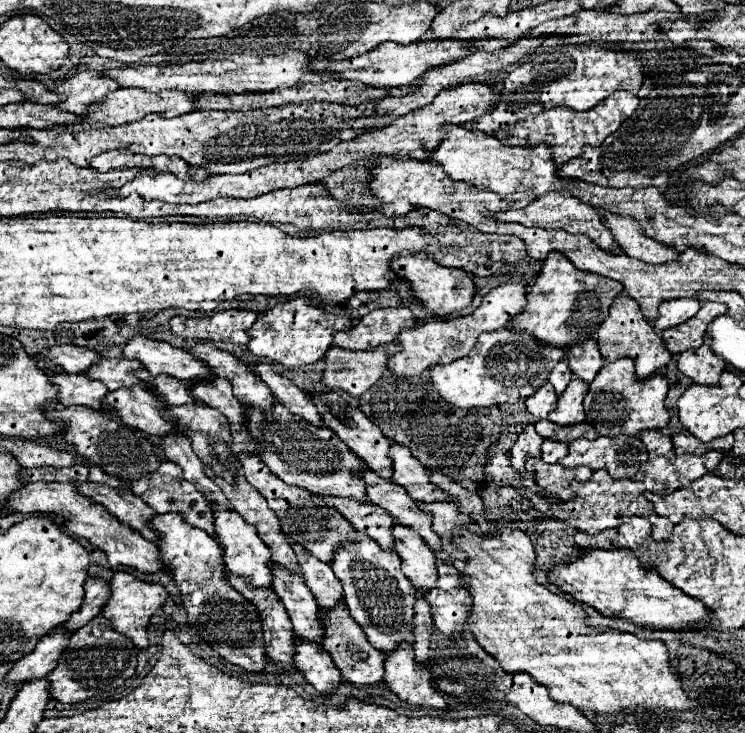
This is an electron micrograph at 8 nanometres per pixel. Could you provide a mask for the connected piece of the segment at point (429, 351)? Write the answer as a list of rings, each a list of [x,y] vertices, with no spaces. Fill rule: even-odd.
[[[508,281],[494,287],[488,295],[484,295],[482,305],[470,315],[448,319],[448,321],[428,321],[424,325],[404,329],[398,339],[402,343],[402,351],[392,355],[388,361],[388,369],[396,375],[418,375],[424,369],[430,369],[440,363],[452,363],[460,357],[466,357],[474,347],[476,339],[484,331],[496,331],[506,327],[512,317],[516,317],[526,307],[526,281]]]

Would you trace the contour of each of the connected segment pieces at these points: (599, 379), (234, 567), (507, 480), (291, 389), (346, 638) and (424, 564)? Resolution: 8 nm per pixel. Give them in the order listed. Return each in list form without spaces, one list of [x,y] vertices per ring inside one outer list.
[[[618,359],[600,369],[600,373],[590,383],[584,399],[586,423],[594,425],[598,435],[636,435],[644,429],[662,429],[668,425],[670,415],[664,407],[668,393],[668,379],[660,373],[648,379],[636,379],[636,369],[632,359]]]
[[[210,503],[214,513],[214,531],[216,541],[222,547],[224,553],[224,565],[228,571],[236,573],[238,577],[244,577],[256,587],[270,587],[272,585],[272,569],[270,569],[270,549],[264,545],[264,541],[256,535],[256,527],[250,527],[236,511],[220,507],[216,503]]]
[[[494,445],[490,449],[490,461],[484,467],[484,471],[496,483],[502,483],[500,487],[514,487],[514,489],[526,489],[528,487],[532,493],[540,495],[540,489],[534,483],[534,475],[532,473],[518,473],[518,471],[514,471],[512,465],[510,465],[510,457],[498,445]]]
[[[258,363],[252,367],[252,371],[270,387],[270,391],[278,403],[282,403],[284,407],[288,407],[292,413],[300,415],[302,419],[310,421],[312,425],[322,427],[322,419],[320,419],[314,403],[308,401],[308,395],[302,389],[298,389],[292,381],[278,375],[270,363]]]
[[[344,601],[338,603],[332,611],[324,611],[320,607],[320,619],[322,619],[322,627],[324,627],[322,645],[330,653],[334,665],[340,669],[344,679],[354,683],[354,685],[380,685],[380,683],[384,683],[382,681],[382,675],[384,675],[384,653],[368,643],[362,627],[356,625],[354,619],[348,615],[346,603]]]
[[[394,523],[392,535],[396,541],[394,549],[402,559],[402,573],[420,591],[432,589],[438,581],[438,573],[436,573],[436,559],[430,547],[420,539],[420,535],[416,535],[416,531],[400,523]]]

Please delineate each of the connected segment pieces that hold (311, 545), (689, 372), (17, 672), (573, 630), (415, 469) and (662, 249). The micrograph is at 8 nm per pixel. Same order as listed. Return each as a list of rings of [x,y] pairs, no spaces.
[[[238,455],[238,459],[240,459],[242,473],[246,475],[248,483],[256,487],[260,495],[266,497],[268,505],[278,515],[282,531],[288,537],[292,537],[296,543],[300,543],[304,549],[308,549],[320,561],[330,563],[336,549],[342,545],[342,539],[352,537],[356,533],[356,529],[336,509],[324,503],[324,497],[312,495],[310,491],[304,491],[302,487],[292,487],[292,485],[286,485],[282,479],[276,479],[276,475],[272,475],[272,471],[264,467],[258,455]]]
[[[704,337],[704,345],[700,349],[684,351],[680,355],[678,369],[694,383],[718,385],[720,373],[726,369],[726,363],[710,349],[710,339]]]
[[[62,625],[52,629],[44,639],[40,639],[38,647],[32,653],[22,657],[14,665],[14,669],[8,673],[6,681],[24,683],[30,679],[46,677],[50,671],[56,669],[56,663],[64,651],[64,647],[68,647],[68,639],[70,639],[70,633],[64,631]]]
[[[506,527],[494,531],[494,533],[488,533],[488,535],[476,535],[472,531],[456,531],[452,533],[452,545],[456,545],[458,549],[462,549],[468,559],[466,559],[466,567],[462,571],[462,587],[466,587],[470,591],[470,597],[472,597],[472,609],[470,609],[470,615],[468,615],[468,627],[474,635],[474,639],[478,641],[478,645],[488,653],[492,655],[500,667],[508,673],[528,673],[536,683],[548,687],[550,691],[550,697],[558,703],[570,703],[574,705],[576,709],[580,711],[592,711],[592,713],[618,713],[622,709],[628,709],[628,711],[656,711],[656,709],[664,709],[664,711],[686,711],[686,709],[694,709],[698,707],[696,701],[688,699],[688,695],[680,689],[680,677],[676,673],[672,673],[670,669],[670,661],[668,661],[668,651],[666,651],[666,645],[662,641],[646,641],[646,639],[638,639],[636,635],[632,633],[620,633],[616,629],[608,629],[606,633],[600,631],[600,629],[594,629],[594,627],[588,627],[586,625],[586,613],[584,609],[570,601],[564,593],[552,593],[548,591],[548,587],[544,585],[538,585],[534,581],[534,547],[528,539],[528,535],[524,535],[522,531],[510,531],[506,533]]]
[[[394,443],[390,447],[390,459],[394,467],[394,481],[406,487],[408,495],[416,501],[446,501],[446,493],[440,491],[436,485],[430,483],[430,473],[426,467],[420,465],[416,457],[408,451],[408,447],[400,447]]]
[[[598,209],[600,215],[604,215],[604,223],[608,223],[608,229],[612,231],[612,237],[616,243],[620,243],[622,251],[628,257],[646,261],[646,263],[668,263],[668,261],[678,261],[680,253],[668,245],[658,243],[656,239],[648,237],[640,223],[632,217],[626,215],[616,215]]]

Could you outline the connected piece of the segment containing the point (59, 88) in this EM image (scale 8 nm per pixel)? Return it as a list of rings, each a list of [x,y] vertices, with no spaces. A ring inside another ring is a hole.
[[[82,71],[66,77],[52,91],[58,95],[64,95],[64,101],[56,105],[58,109],[74,115],[82,115],[88,109],[88,105],[102,103],[106,95],[110,91],[116,91],[118,87],[120,85],[114,79],[106,79],[106,77],[100,77],[98,73]]]

